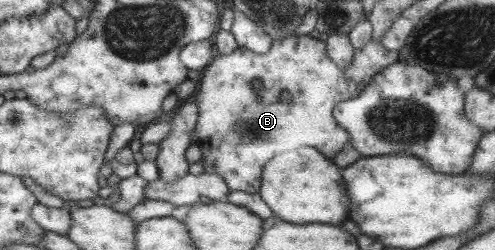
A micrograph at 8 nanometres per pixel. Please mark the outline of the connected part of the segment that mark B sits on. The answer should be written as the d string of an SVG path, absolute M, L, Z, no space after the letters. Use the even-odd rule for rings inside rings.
M297 34L275 40L272 51L267 54L253 52L247 47L238 48L233 54L218 54L202 73L201 89L196 96L196 102L201 107L197 143L204 150L201 163L206 172L221 174L233 190L260 193L264 186L266 164L279 153L315 147L334 159L348 144L354 144L352 133L337 120L336 108L345 101L360 97L379 72L399 62L400 53L387 48L381 41L373 40L357 51L351 66L341 67L330 55L327 37ZM255 80L262 81L262 89L255 88ZM285 90L292 95L289 103L279 101Z

